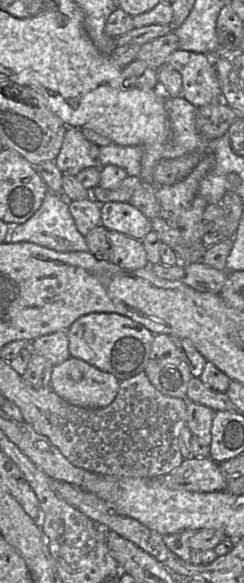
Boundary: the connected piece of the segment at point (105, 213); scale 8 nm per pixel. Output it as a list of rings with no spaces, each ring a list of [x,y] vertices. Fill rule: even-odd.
[[[129,202],[100,204],[101,222],[107,231],[117,231],[142,240],[152,229],[152,222]]]

